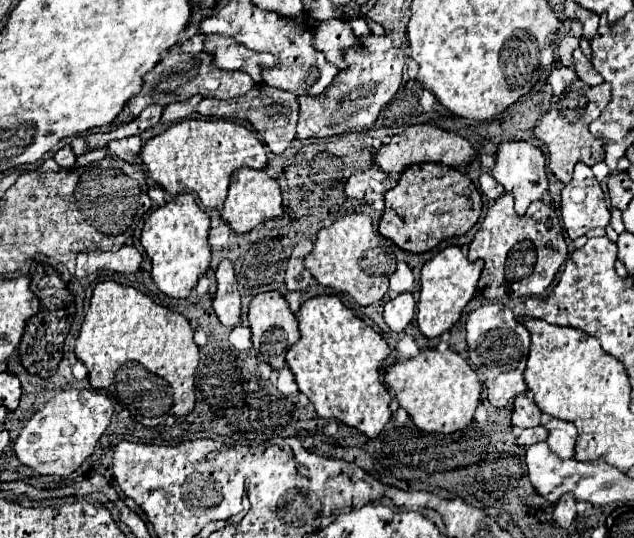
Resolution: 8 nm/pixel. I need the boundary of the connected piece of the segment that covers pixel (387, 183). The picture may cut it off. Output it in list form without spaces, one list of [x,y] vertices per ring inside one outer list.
[[[371,166],[369,170],[357,170],[347,180],[345,194],[347,194],[347,198],[363,200],[367,190],[373,190],[377,194],[385,194],[387,190],[397,186],[397,182],[399,182],[399,174],[387,174],[387,172],[379,170],[377,166]]]

